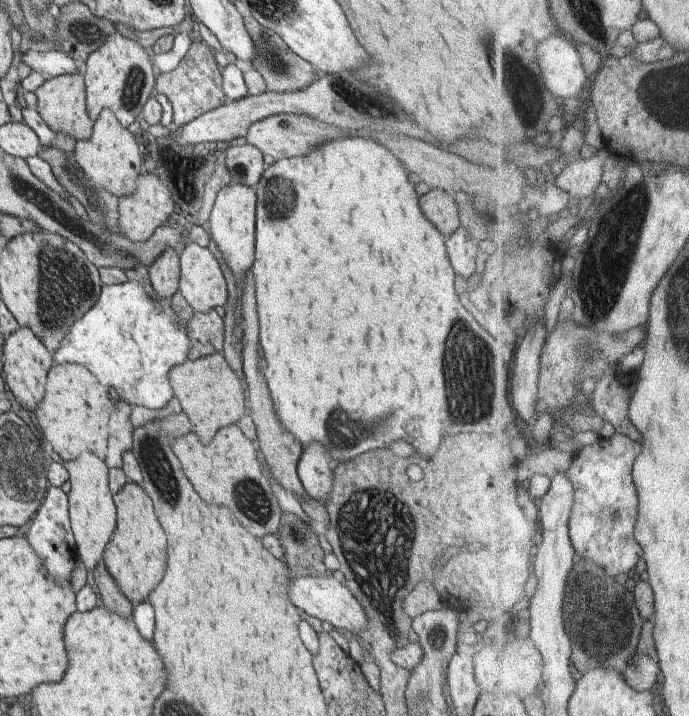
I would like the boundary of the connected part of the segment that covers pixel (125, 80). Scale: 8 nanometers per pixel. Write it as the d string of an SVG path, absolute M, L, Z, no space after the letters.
M119 33L112 34L89 55L88 69L84 78L88 117L95 122L105 110L110 110L124 129L135 128L138 116L149 97L156 95L156 68L148 58L148 51L134 40L124 38Z

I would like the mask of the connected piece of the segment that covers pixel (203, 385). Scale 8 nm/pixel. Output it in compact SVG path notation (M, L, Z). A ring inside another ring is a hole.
M213 353L197 360L187 359L184 363L175 365L170 370L168 377L173 396L178 399L178 402L182 405L182 411L190 419L192 432L202 442L211 442L219 429L234 425L238 422L239 418L248 414L247 406L244 403L244 388L242 388L238 376L227 364L221 353Z

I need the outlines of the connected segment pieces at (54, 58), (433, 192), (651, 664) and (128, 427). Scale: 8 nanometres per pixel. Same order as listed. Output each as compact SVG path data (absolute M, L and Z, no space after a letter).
M35 47L26 54L22 54L22 61L30 69L39 71L45 77L56 77L59 75L76 75L78 66L75 60L61 50L38 52Z
M431 189L418 198L418 204L425 218L434 224L444 238L450 237L460 226L456 204L444 190Z
M640 653L624 672L628 683L638 691L653 691L660 680L663 667L652 656Z
M122 401L116 404L116 408L118 410L109 419L107 452L103 459L108 469L122 469L124 452L130 451L133 448L134 426L128 420L128 414L130 414L132 407Z

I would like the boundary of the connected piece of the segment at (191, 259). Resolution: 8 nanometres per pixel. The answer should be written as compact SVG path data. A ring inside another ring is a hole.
M195 243L186 245L185 250L179 256L179 270L177 290L182 292L186 302L195 312L206 313L215 309L216 306L225 306L228 297L226 280L216 258L209 252L208 247L202 248Z

